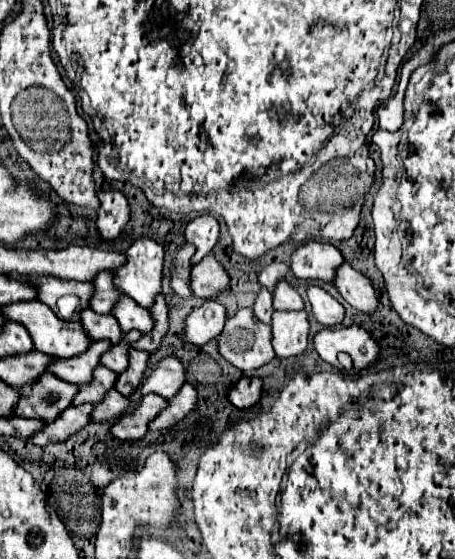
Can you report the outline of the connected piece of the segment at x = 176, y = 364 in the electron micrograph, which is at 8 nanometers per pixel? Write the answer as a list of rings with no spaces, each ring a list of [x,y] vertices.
[[[163,358],[139,386],[141,394],[159,394],[161,398],[173,398],[173,394],[185,384],[185,366],[177,358]]]

